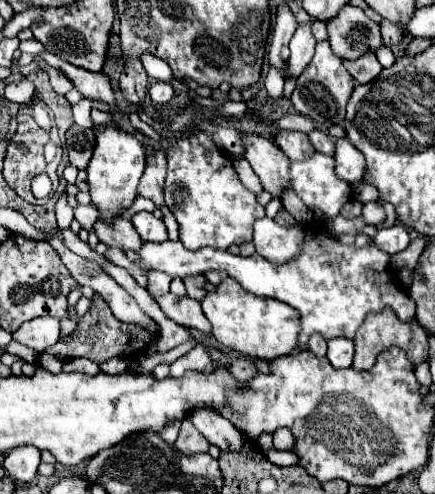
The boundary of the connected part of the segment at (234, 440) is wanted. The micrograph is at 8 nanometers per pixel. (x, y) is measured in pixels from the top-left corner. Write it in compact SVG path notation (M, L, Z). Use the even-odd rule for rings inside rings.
M197 409L189 415L189 421L205 435L211 445L217 445L221 451L227 449L241 449L245 439L235 425L211 409Z

